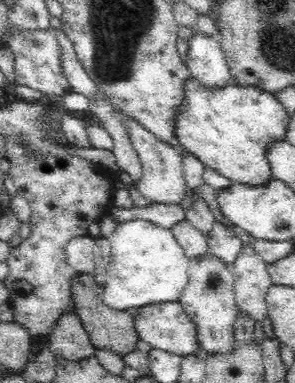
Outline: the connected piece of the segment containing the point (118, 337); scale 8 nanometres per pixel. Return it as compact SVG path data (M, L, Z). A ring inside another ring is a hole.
M75 275L71 279L72 310L75 311L75 314L77 317L79 317L81 326L83 329L85 329L85 331L87 331L88 339L96 349L105 349L106 351L111 351L122 357L124 354L136 349L138 336L133 324L133 315L132 312L115 310L114 308L111 308L109 305L105 304L105 301L102 299L103 292L104 290L97 286L94 275Z

